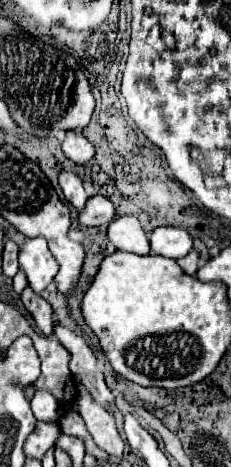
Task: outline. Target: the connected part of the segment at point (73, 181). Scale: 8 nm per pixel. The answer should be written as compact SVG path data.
M63 171L63 173L59 175L59 185L61 185L63 195L65 195L65 199L67 199L69 203L71 203L71 201L79 201L79 205L73 205L73 207L81 211L81 209L85 207L87 199L89 199L89 195L87 195L85 189L83 189L81 179L79 179L75 173Z

